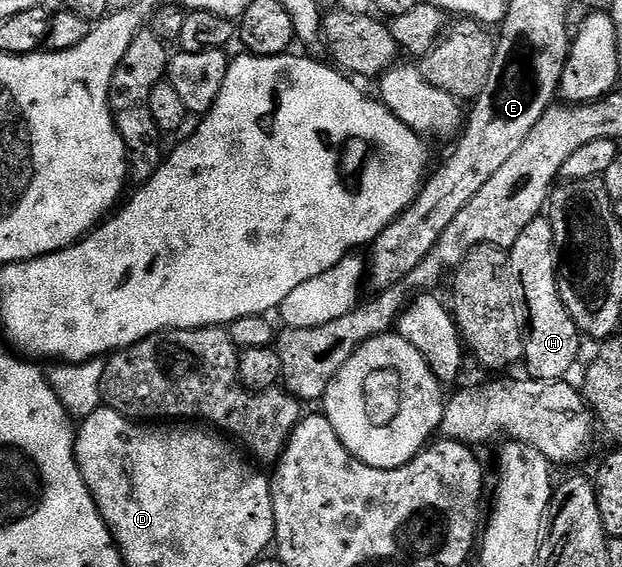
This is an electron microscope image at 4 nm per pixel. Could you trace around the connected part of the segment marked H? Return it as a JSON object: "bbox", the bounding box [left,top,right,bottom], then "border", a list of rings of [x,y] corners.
{"bbox":[509,216,581,380],"border":[[[540,216],[532,220],[532,222],[527,225],[525,228],[525,232],[521,232],[521,236],[517,236],[517,240],[514,244],[509,248],[509,266],[513,271],[515,269],[514,277],[519,281],[519,283],[523,286],[523,299],[527,309],[527,327],[524,329],[524,338],[523,338],[523,346],[524,352],[523,357],[525,359],[525,365],[527,364],[530,377],[533,378],[557,378],[560,380],[566,379],[568,377],[567,373],[570,372],[571,369],[575,366],[575,361],[579,358],[579,342],[581,343],[581,335],[577,327],[573,324],[573,320],[569,316],[569,312],[567,311],[567,306],[561,300],[561,296],[559,295],[559,291],[561,289],[561,270],[557,265],[557,236],[553,232],[553,228],[551,227],[550,217]]]}

